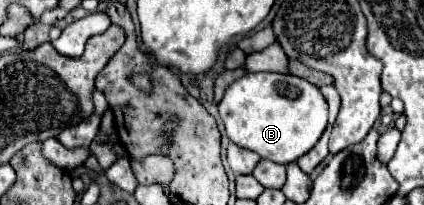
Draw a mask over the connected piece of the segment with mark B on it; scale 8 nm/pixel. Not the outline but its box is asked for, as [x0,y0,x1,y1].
[218,73,328,165]

